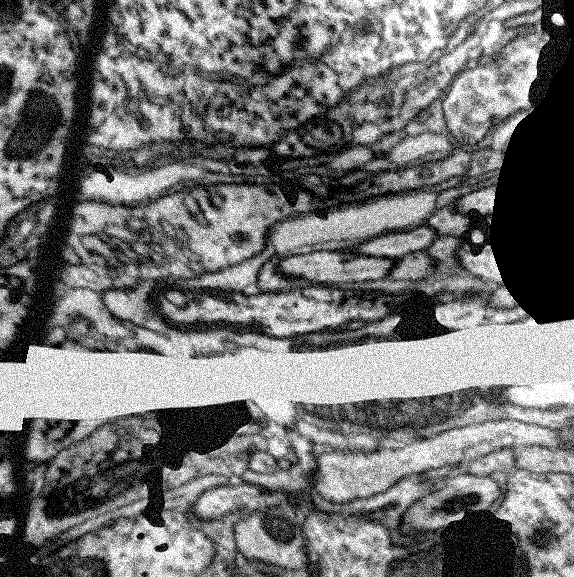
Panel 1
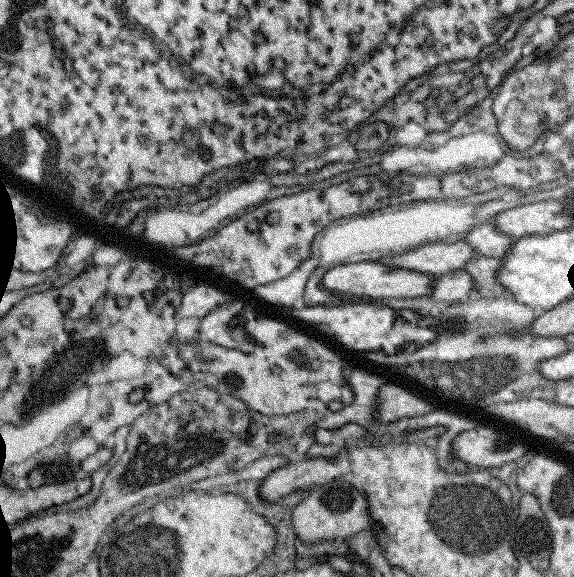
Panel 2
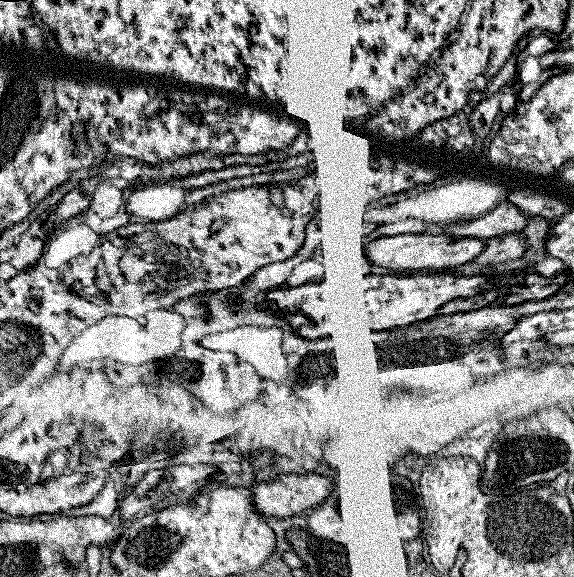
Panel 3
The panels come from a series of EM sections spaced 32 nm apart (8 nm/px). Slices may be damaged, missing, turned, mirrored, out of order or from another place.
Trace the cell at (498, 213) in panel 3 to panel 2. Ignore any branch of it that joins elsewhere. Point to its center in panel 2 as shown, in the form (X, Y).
(433, 260)

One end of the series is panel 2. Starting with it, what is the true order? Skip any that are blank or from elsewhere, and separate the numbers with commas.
2, 1, 3

